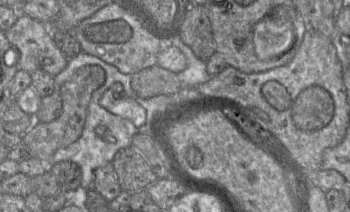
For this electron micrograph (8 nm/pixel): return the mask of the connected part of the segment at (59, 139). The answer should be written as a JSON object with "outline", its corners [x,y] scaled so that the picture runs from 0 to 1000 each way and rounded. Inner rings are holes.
{"outline":[[[280,307],[237,311],[214,335],[171,415],[174,542],[140,580],[100,571],[91,599],[63,637],[63,670],[89,708],[91,741],[103,741],[143,778],[149,741],[166,703],[191,693],[229,651],[263,439],[291,406],[300,382],[300,335]]]}

